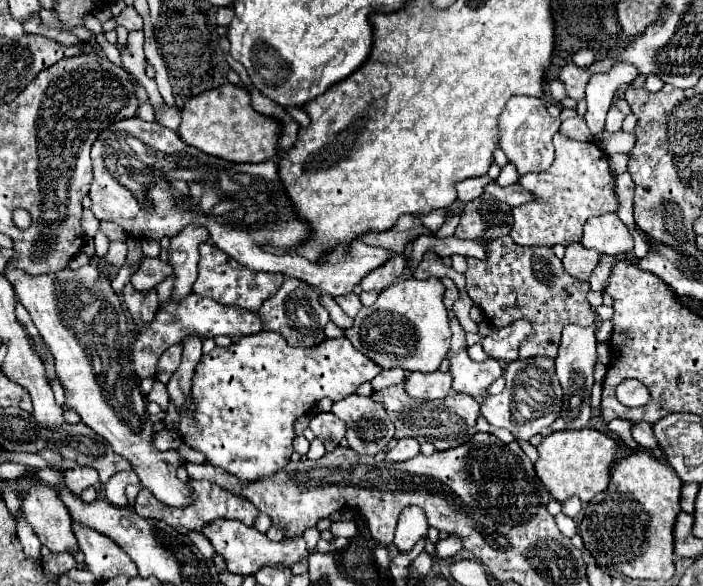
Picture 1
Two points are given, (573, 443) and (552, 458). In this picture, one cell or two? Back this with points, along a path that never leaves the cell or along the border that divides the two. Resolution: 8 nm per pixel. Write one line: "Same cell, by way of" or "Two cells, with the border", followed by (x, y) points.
Same cell, by way of (563, 452)

